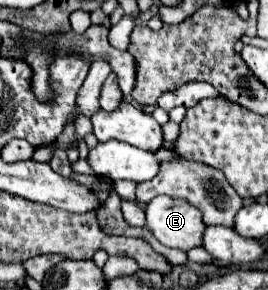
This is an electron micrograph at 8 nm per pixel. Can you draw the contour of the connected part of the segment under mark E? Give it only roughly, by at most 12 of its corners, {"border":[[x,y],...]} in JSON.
{"border":[[156,196],[146,228],[168,248],[202,244],[202,212]]}

